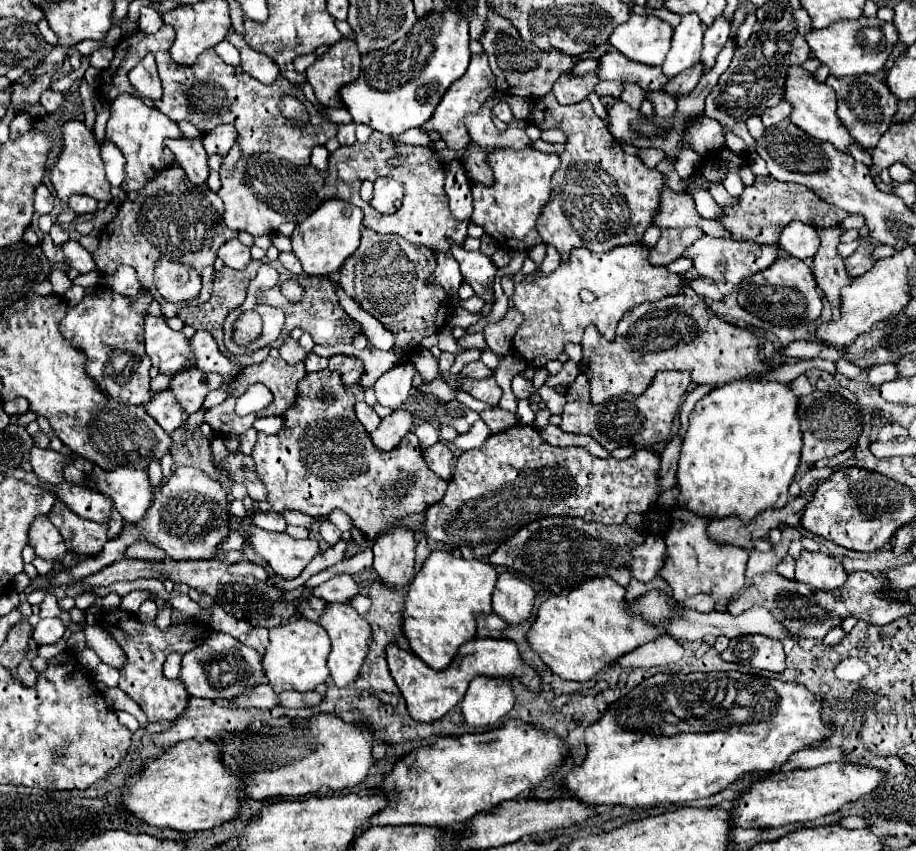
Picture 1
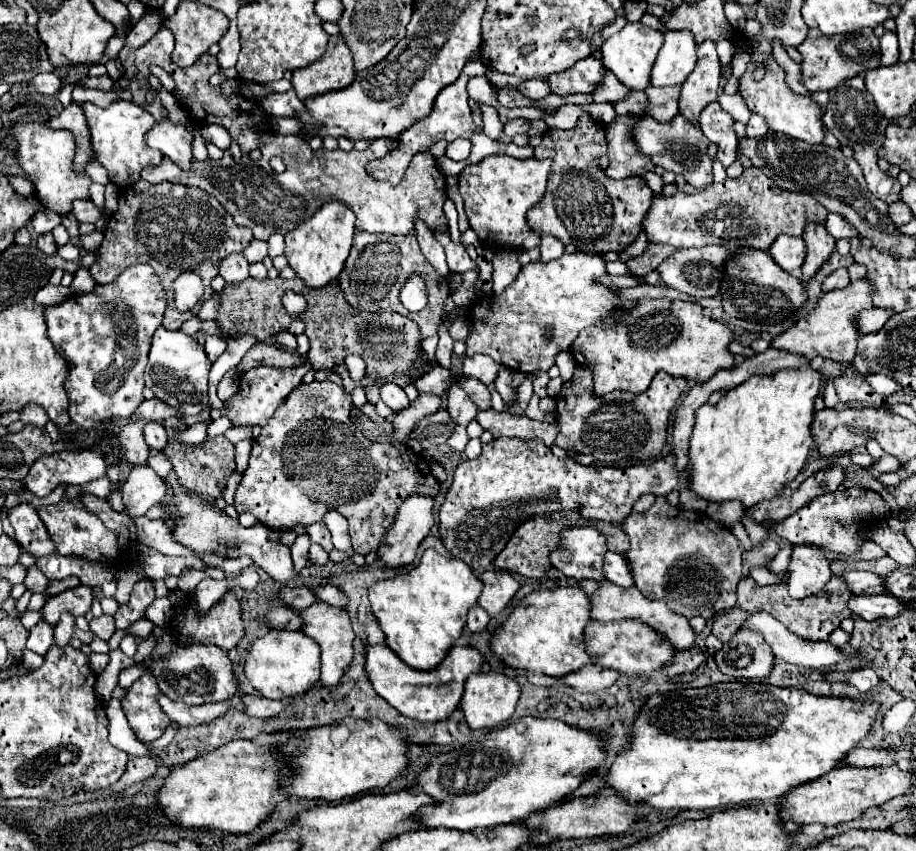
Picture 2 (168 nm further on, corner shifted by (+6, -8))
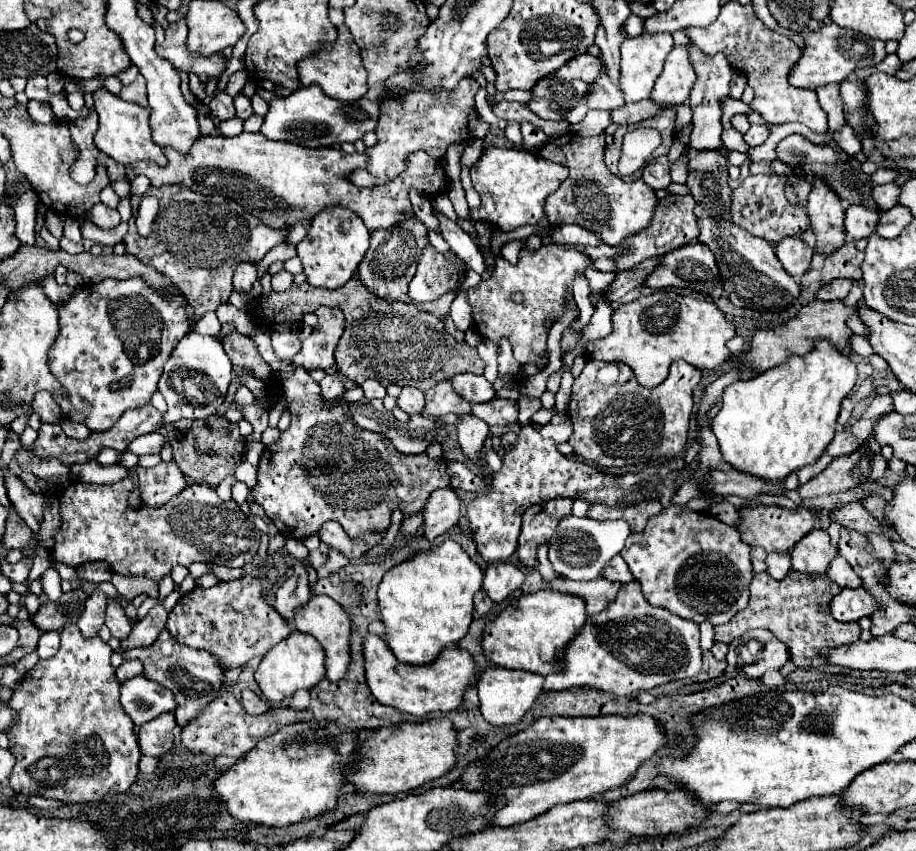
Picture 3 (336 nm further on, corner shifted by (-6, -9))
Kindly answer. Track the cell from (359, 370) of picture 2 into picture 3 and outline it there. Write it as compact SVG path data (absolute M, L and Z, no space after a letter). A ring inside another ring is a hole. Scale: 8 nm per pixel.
M365 380L365 382L361 384L361 388L365 390L365 396L367 396L367 398L385 398L385 396L387 396L385 388L383 388L377 380Z

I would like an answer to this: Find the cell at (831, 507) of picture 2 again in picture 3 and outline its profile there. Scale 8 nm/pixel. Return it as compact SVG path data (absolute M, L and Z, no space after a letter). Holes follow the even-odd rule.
M749 504L747 510L741 512L741 524L737 530L743 536L743 542L751 546L761 546L767 552L787 552L791 550L803 536L807 536L815 528L827 530L831 524L831 510L827 508L781 508L781 506L757 506Z

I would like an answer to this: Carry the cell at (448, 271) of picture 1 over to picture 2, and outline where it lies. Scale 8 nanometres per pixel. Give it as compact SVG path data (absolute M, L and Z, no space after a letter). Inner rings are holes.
M417 219L417 221L415 221L415 235L417 235L419 247L421 247L423 255L427 257L427 261L439 271L439 275L449 277L449 267L447 267L447 261L445 261L443 247L441 247L439 241L435 239L433 231L431 231L423 221Z

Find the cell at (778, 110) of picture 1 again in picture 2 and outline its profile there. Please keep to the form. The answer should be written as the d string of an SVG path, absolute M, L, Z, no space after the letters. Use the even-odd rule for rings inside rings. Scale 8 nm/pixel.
M751 115L747 123L747 137L761 137L767 133L767 123L761 119L761 115Z

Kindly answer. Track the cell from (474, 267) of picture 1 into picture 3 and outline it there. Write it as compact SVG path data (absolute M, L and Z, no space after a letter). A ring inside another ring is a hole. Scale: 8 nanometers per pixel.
M435 212L435 216L439 218L439 224L441 224L441 236L451 246L451 250L467 264L469 270L475 270L481 276L485 272L485 260L483 260L475 240L467 232L463 232L463 228L457 222L449 220L441 212Z

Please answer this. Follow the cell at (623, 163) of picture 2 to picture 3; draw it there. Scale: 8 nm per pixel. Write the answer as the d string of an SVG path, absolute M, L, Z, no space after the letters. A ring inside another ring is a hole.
M667 110L667 112L661 112L661 114L657 114L655 118L651 118L651 120L645 120L645 122L641 122L639 126L651 126L651 128L655 128L655 130L659 130L659 134L661 134L661 138L663 138L663 142L661 142L661 146L653 152L653 158L657 158L657 156L665 156L667 152L669 152L669 148L671 148L671 142L673 142L673 126L675 126L675 110Z

